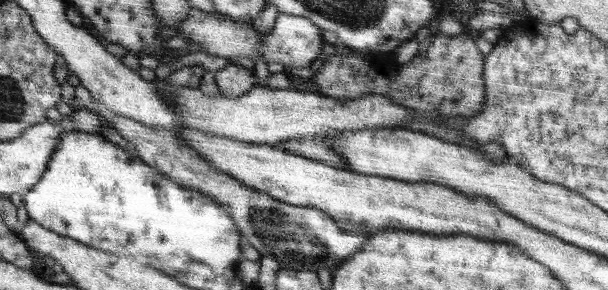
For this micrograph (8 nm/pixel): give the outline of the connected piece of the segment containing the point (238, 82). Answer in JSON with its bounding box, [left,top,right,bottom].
[215,64,254,97]

